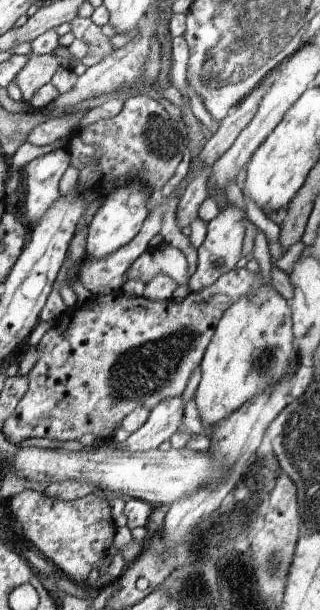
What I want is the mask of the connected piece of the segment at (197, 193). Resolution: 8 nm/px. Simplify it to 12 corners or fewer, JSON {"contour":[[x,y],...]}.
{"contour":[[210,169],[196,170],[179,197],[177,225],[186,227],[198,217],[209,197]]}

